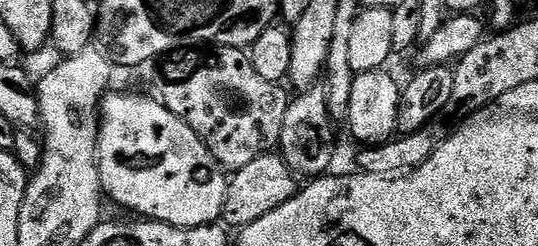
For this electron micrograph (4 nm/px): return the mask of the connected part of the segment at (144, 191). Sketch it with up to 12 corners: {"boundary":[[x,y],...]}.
{"boundary":[[109,92],[100,184],[137,214],[219,222],[229,174],[163,100]]}

